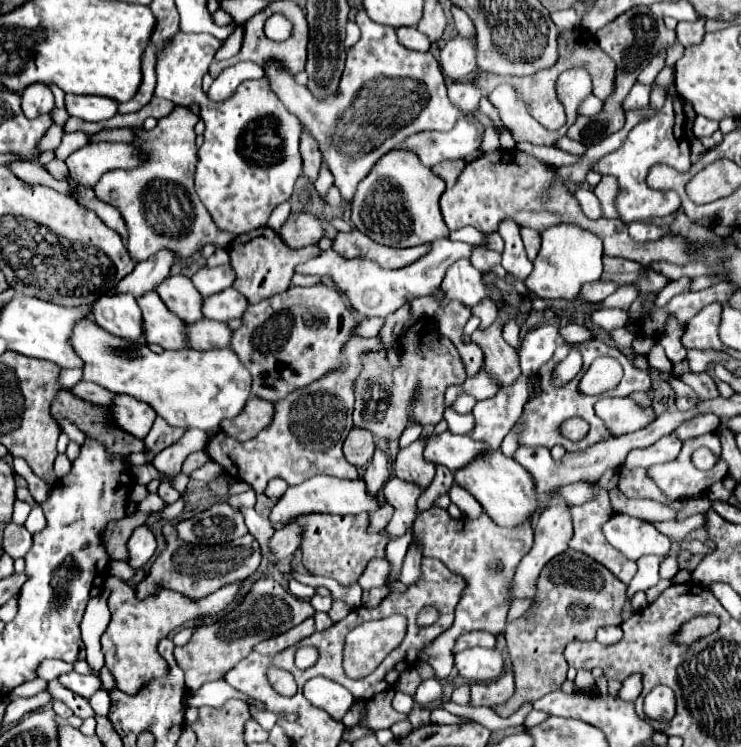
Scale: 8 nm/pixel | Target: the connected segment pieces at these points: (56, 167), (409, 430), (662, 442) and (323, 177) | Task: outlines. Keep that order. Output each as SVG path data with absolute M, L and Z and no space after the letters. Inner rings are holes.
M53 159L44 168L57 180L63 180L69 177L68 167L62 160Z
M413 420L409 421L409 425L406 427L405 431L402 433L399 439L400 448L405 448L412 442L417 440L423 431L423 426Z
M669 433L647 449L633 449L627 455L627 461L633 461L633 465L647 469L649 465L671 461L673 457L677 457L677 451L681 451L681 439L677 437L677 433Z
M323 163L321 165L321 171L319 171L318 179L314 183L314 188L320 196L325 195L327 189L331 187L331 183L333 183L333 175L331 175L329 167Z

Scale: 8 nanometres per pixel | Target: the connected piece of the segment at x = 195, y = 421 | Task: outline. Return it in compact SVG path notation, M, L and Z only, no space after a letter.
M83 317L71 331L71 347L83 359L83 377L111 393L125 393L151 405L173 427L215 429L221 419L235 417L251 395L249 371L231 349L173 349L153 353L147 343L115 337Z

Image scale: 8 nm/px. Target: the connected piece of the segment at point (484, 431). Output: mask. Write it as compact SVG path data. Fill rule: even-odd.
M515 381L497 391L495 397L479 401L473 407L475 429L473 439L483 441L491 449L499 449L503 437L511 431L521 415L523 403L529 399L527 381Z

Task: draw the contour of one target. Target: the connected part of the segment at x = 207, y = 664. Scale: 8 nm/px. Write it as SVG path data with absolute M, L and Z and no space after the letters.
M271 579L257 581L235 611L231 611L229 615L225 615L223 619L209 627L199 627L187 645L175 647L175 661L185 673L187 691L195 691L207 681L221 679L233 665L237 665L251 653L251 647L255 643L281 635L313 615L315 609L311 607L309 601L293 597L277 581Z

